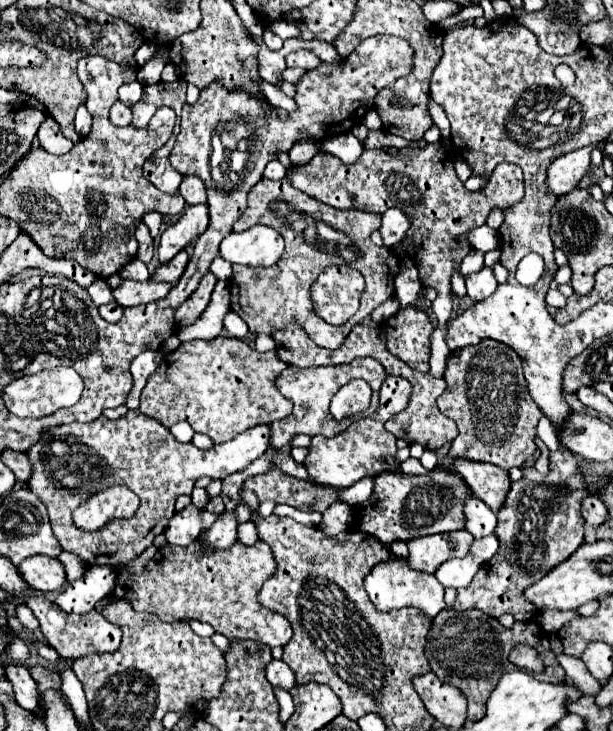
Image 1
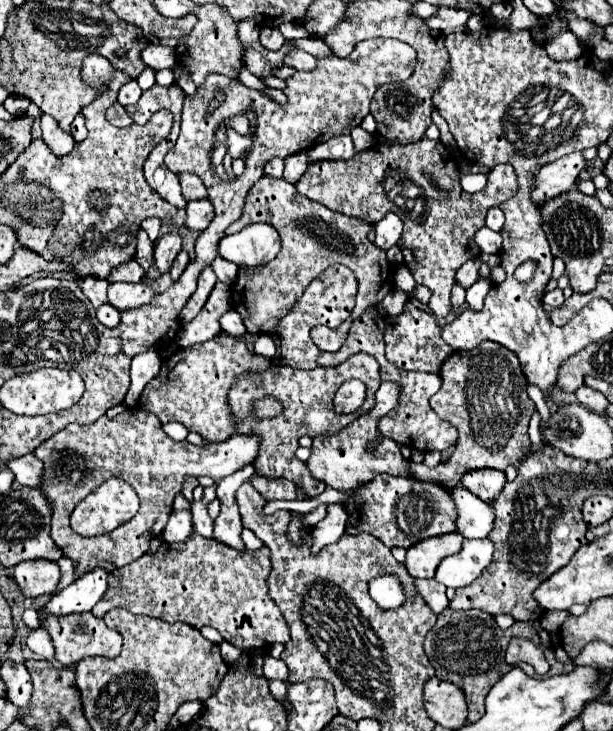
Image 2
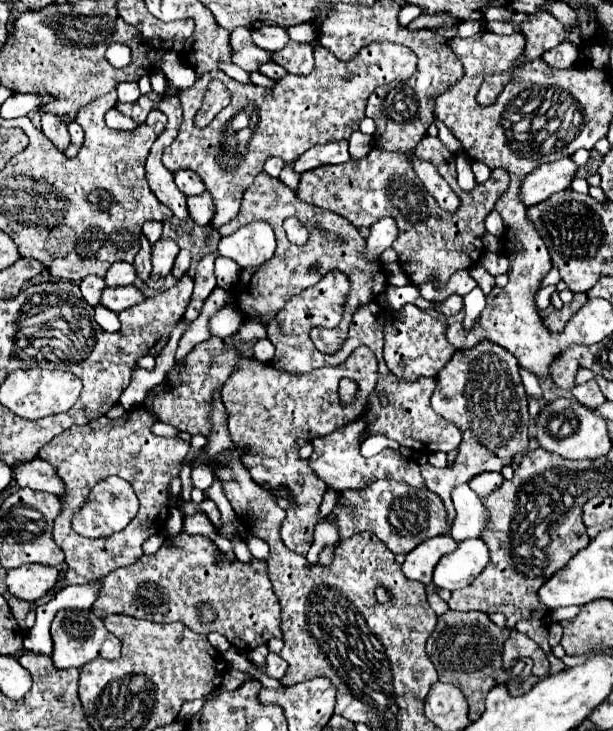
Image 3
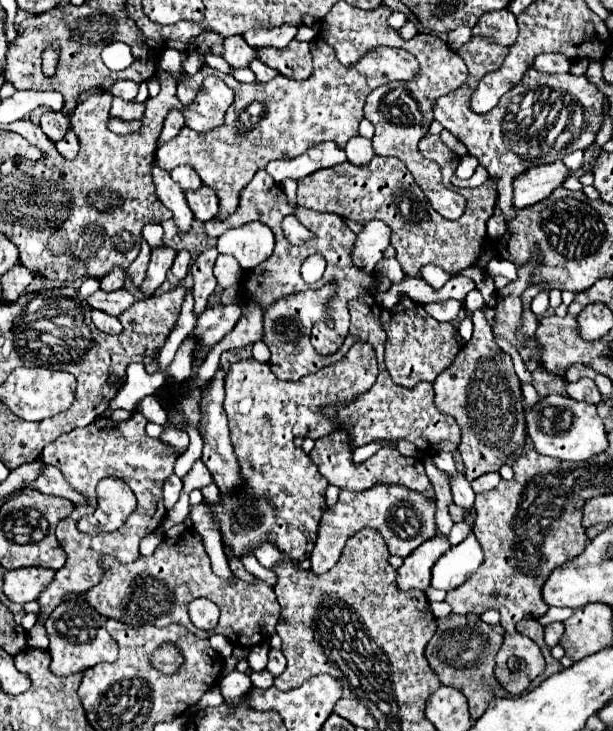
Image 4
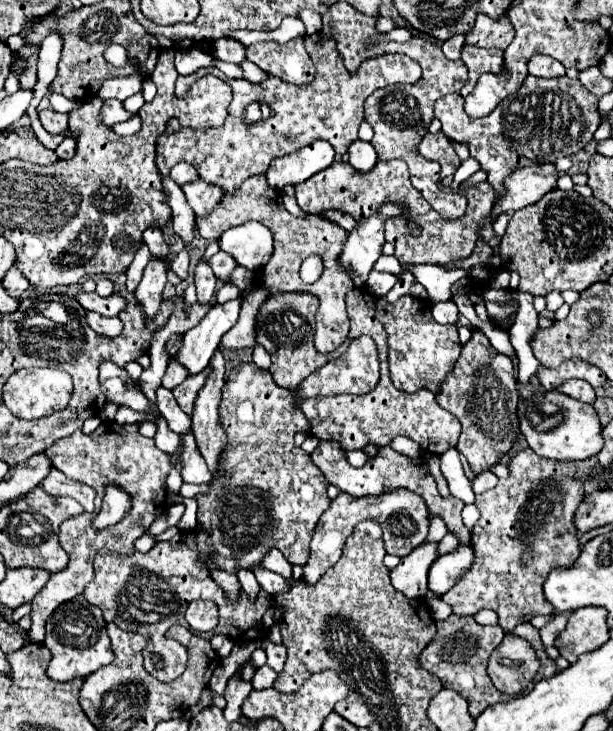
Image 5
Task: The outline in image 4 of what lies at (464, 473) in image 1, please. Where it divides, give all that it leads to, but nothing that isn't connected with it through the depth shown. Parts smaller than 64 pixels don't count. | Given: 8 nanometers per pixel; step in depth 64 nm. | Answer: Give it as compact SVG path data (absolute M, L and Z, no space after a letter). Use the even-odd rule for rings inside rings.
M488 474L488 476L480 476L472 482L472 490L478 494L478 492L486 492L486 490L494 490L498 484L500 484L500 474Z

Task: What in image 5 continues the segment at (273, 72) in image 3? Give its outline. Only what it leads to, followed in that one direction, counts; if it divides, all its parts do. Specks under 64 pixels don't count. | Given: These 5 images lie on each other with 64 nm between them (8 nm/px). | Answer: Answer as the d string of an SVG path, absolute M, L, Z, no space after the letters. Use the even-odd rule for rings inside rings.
M245 59L241 64L242 72L244 73L244 78L252 83L258 83L269 78L269 75L266 74L263 70L260 70L258 66L254 63Z

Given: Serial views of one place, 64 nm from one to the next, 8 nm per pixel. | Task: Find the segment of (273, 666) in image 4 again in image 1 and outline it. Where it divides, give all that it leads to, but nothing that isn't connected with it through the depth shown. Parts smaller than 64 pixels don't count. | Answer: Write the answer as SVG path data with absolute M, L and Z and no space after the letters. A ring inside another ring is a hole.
M272 660L266 666L266 678L272 686L282 686L284 690L290 690L296 680L294 680L294 672L288 668L288 664L284 664L282 660Z

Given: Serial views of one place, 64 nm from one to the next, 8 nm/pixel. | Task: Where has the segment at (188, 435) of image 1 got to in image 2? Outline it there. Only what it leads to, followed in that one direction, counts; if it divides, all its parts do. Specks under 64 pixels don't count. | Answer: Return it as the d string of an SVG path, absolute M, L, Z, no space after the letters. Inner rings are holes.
M178 422L162 424L162 432L164 432L166 436L170 436L172 440L186 440L186 436L188 436L188 430L186 430L182 424L178 424Z

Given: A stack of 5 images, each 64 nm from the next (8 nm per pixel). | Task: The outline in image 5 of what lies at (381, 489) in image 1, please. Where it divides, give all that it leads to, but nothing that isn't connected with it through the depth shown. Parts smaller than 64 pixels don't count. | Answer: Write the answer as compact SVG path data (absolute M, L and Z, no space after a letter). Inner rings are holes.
M404 488L386 492L382 496L366 496L366 498L354 498L354 496L340 492L338 498L332 500L330 508L320 516L320 520L316 524L316 532L312 534L310 558L302 570L302 580L306 584L316 584L320 580L320 576L332 564L336 564L336 560L342 554L346 538L352 534L352 528L356 526L356 522L362 522L366 518L380 522L380 526L384 530L384 548L388 554L394 554L398 558L404 558L418 544L422 544L422 540L428 534L428 526L430 526L428 524L430 522L428 520L428 508L426 508L424 500L420 500L420 496L416 496Z

